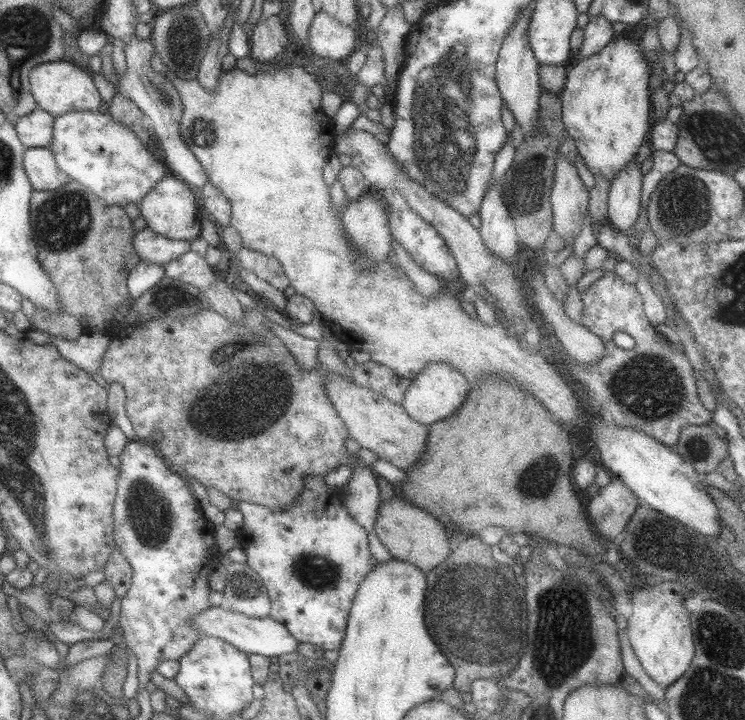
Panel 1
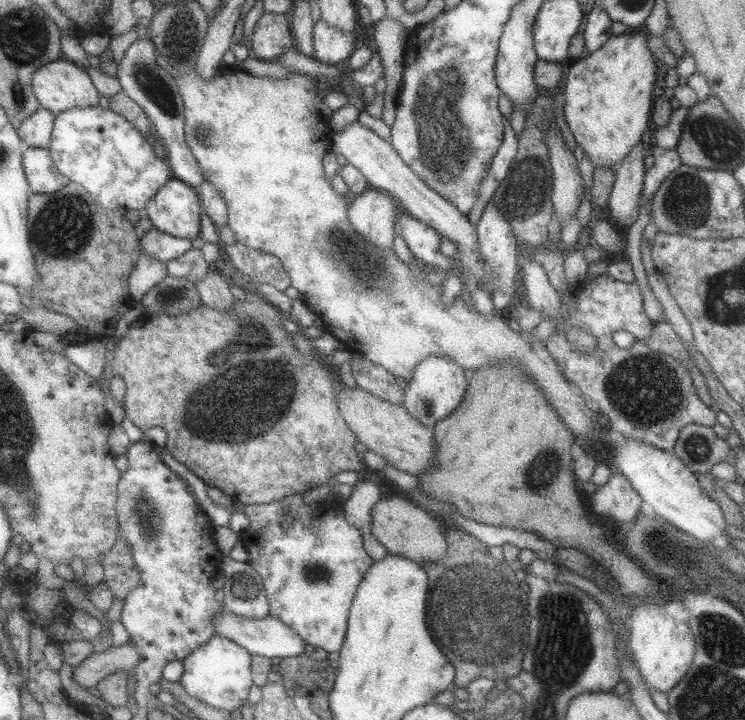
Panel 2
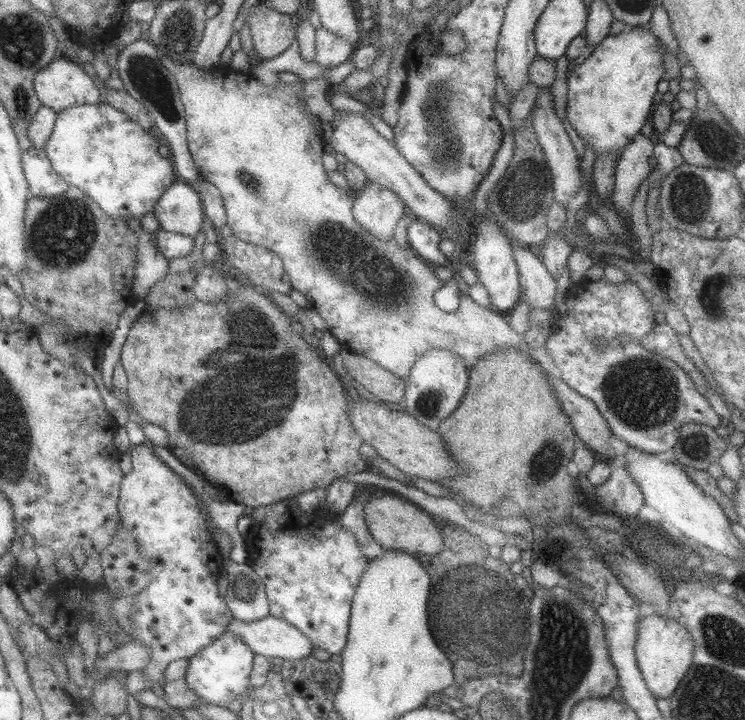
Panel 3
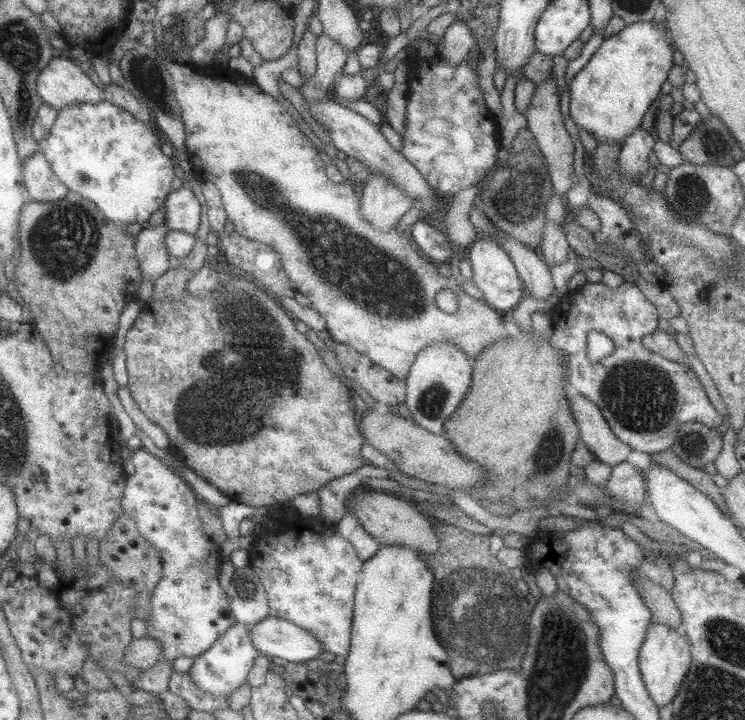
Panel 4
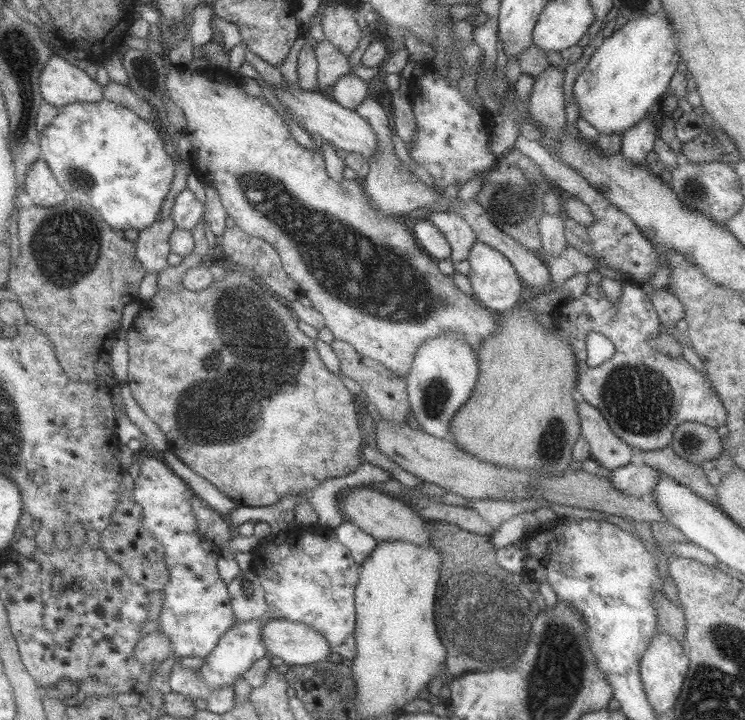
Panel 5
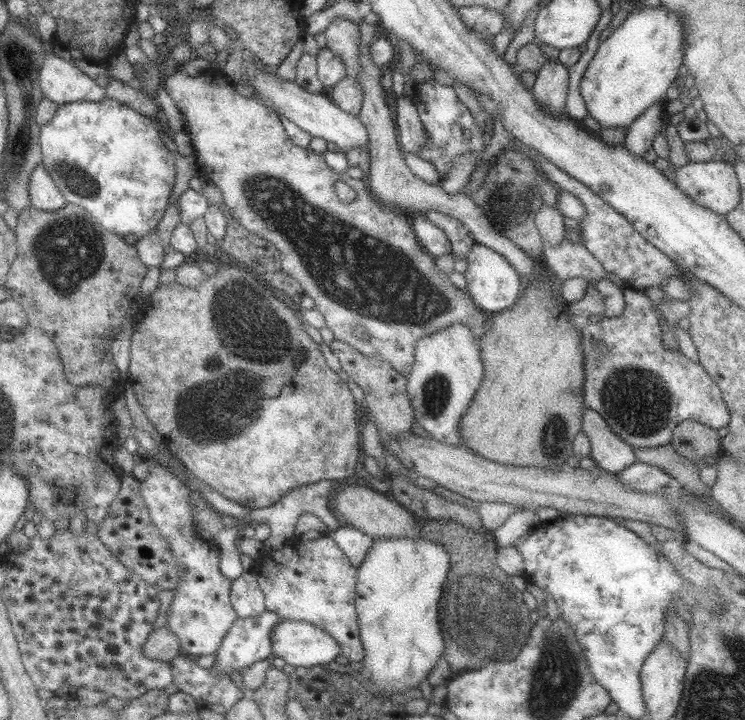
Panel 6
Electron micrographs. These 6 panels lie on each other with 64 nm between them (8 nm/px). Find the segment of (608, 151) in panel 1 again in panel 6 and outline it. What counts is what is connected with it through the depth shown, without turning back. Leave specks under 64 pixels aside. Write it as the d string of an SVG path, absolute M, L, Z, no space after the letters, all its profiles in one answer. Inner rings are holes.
M662 4L628 14L623 23L617 26L605 40L598 43L593 57L581 76L579 95L587 109L587 116L597 121L601 128L623 127L626 130L645 109L665 100L667 88L679 75L677 68L681 66L684 54L682 38L681 20Z

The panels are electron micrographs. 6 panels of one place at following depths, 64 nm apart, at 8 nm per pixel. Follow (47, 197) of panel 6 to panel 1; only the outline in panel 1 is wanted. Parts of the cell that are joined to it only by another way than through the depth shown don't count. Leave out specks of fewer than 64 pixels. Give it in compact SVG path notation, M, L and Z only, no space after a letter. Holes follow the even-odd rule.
M48 147L26 148L22 163L34 191L54 191L72 181L59 170Z

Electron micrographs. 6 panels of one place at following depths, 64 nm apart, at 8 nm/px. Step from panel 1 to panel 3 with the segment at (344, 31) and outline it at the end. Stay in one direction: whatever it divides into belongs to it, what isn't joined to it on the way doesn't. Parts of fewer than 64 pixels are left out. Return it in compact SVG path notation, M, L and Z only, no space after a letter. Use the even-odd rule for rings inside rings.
M320 27L314 29L315 62L326 71L329 67L340 65L347 61L354 52L353 45L336 34Z

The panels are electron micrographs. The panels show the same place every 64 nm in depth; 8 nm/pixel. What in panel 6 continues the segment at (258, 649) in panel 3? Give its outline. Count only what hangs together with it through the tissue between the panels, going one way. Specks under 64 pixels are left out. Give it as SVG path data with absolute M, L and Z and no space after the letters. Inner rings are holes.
M281 619L269 634L271 647L271 657L282 658L285 664L295 667L312 667L320 664L333 662L334 658L340 654L337 643L325 634L325 631L308 624L304 621L289 621Z

